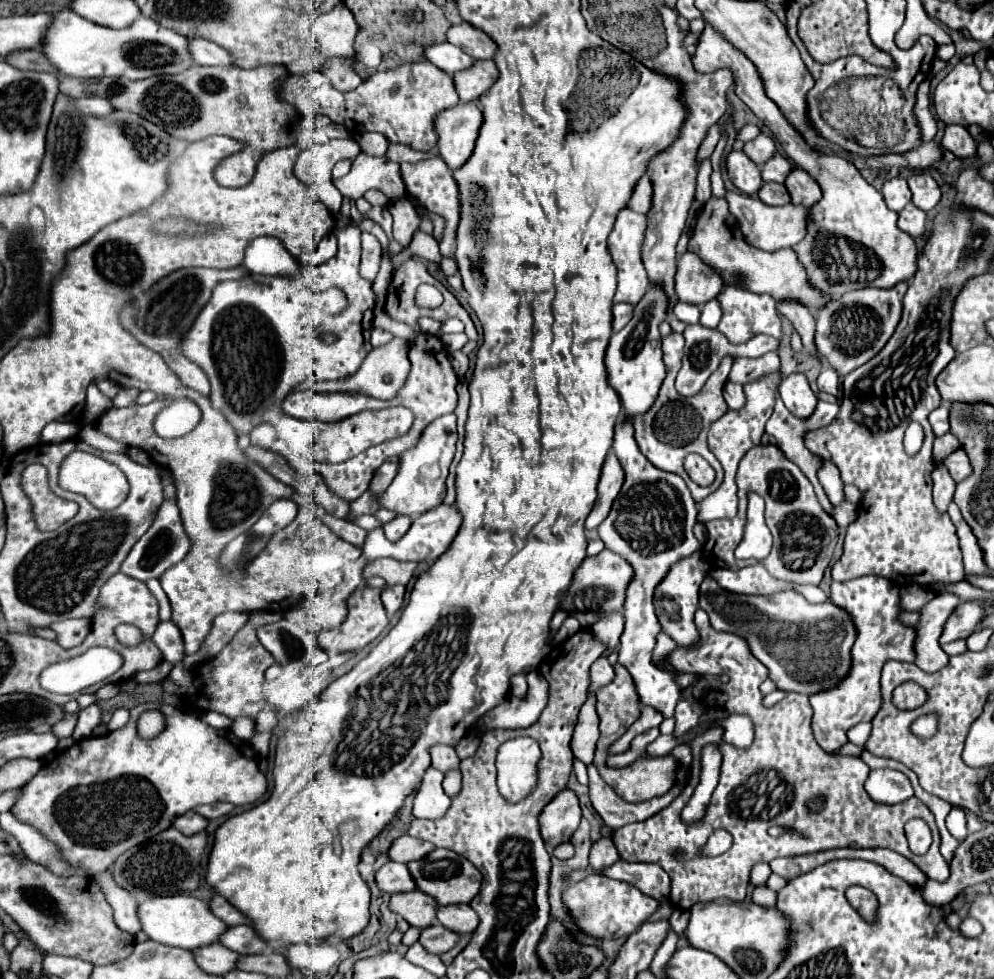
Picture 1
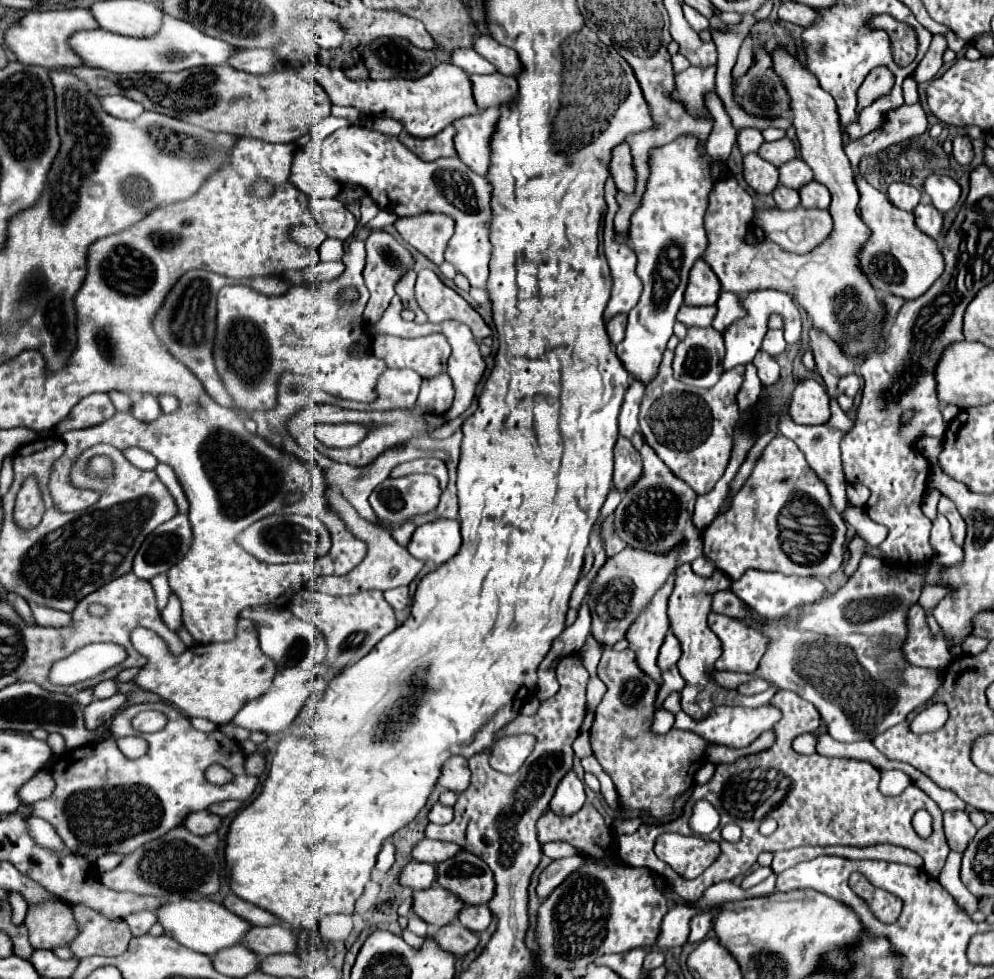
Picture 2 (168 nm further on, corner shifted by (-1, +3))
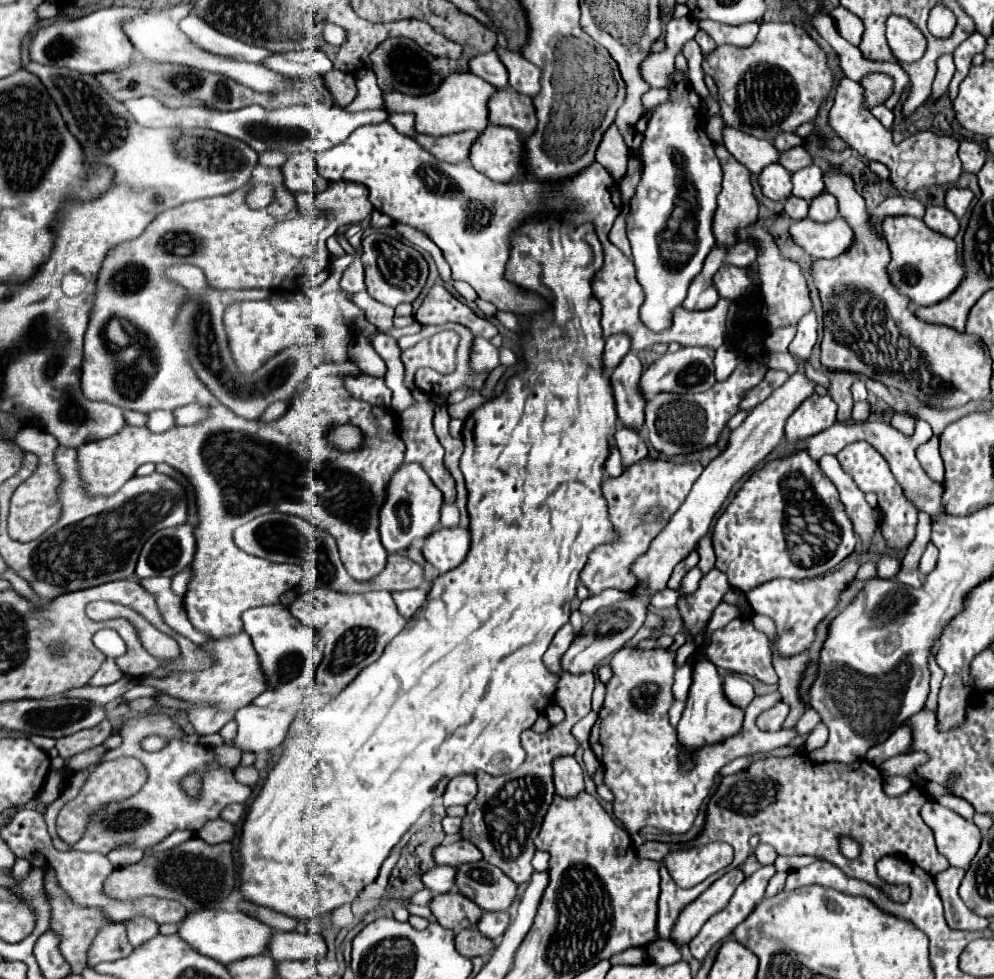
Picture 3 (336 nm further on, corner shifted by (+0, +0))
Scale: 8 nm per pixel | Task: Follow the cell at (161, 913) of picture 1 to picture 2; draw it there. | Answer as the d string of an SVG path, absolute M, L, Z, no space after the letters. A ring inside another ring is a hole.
M175 900L175 902L165 902L159 906L157 922L165 928L165 934L175 938L179 944L197 950L201 954L213 956L217 950L239 944L245 932L251 928L243 918L231 914L223 904L211 902L211 900Z

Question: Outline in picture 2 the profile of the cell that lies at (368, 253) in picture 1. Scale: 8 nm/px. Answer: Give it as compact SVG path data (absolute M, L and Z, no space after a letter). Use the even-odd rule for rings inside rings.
M373 230L367 240L365 240L365 246L367 246L367 264L365 264L365 270L363 270L363 278L365 278L365 286L369 288L371 292L371 298L365 306L365 320L367 322L377 322L381 318L381 314L385 312L385 308L389 306L389 300L395 296L395 282L401 278L401 274L413 264L413 258L409 254L409 250L405 250L391 234L383 232L383 230Z

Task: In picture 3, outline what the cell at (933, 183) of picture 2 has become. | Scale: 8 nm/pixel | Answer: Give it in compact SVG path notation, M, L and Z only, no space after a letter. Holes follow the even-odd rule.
M950 187L946 193L946 207L956 213L958 219L964 217L964 213L968 211L970 203L974 199L974 193L970 189L960 189L960 187Z

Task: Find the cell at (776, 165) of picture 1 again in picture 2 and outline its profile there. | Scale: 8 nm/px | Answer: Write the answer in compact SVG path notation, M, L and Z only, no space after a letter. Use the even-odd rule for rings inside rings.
M793 158L791 162L785 162L785 166L779 166L777 170L779 170L779 182L787 188L799 190L803 184L813 180L811 168L801 158Z

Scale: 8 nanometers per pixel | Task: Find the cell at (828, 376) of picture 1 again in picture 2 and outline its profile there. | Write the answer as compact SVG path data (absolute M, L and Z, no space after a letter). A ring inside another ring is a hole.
M857 374L843 376L843 378L839 380L839 386L837 386L837 390L839 390L841 394L849 396L849 398L853 398L853 396L859 392L859 388L861 388L861 378L859 378Z

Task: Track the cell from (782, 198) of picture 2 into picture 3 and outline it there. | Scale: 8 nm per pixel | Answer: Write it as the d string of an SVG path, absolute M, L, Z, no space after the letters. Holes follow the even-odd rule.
M790 197L786 203L786 213L794 219L794 221L800 221L800 219L806 219L808 217L808 207L810 203L806 199L800 199L800 197Z

